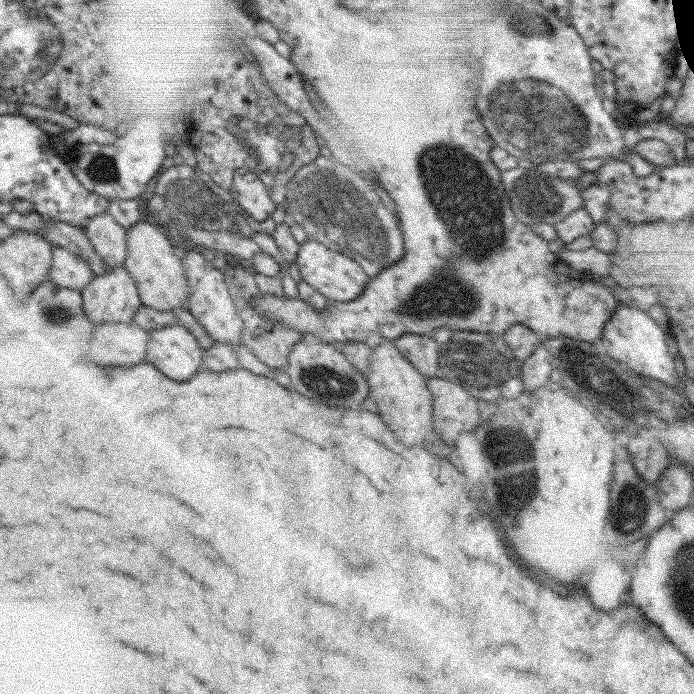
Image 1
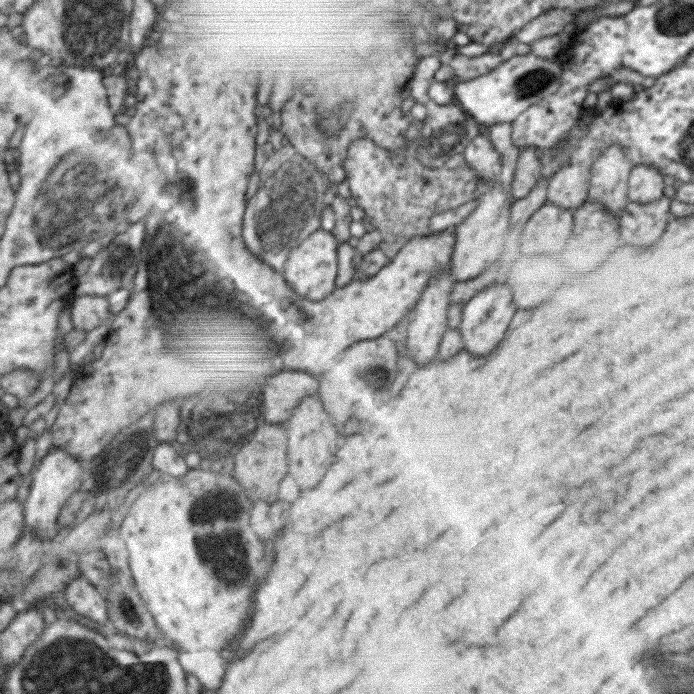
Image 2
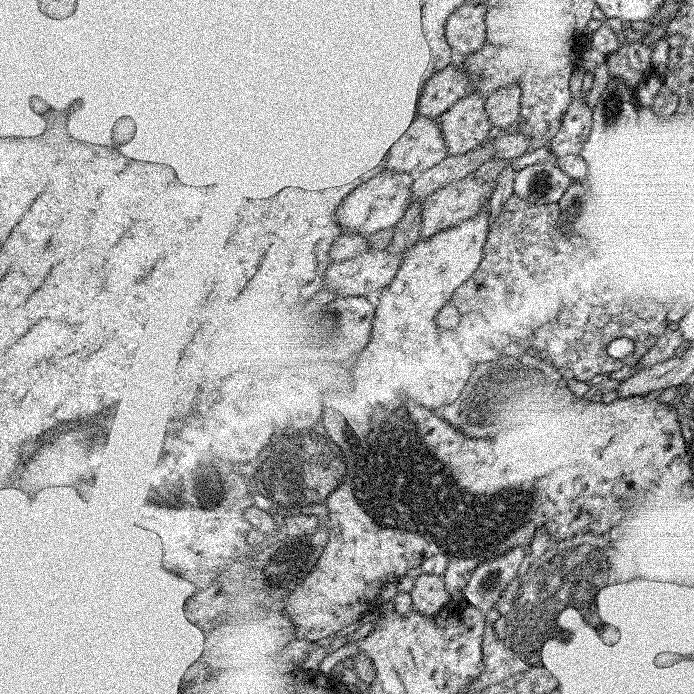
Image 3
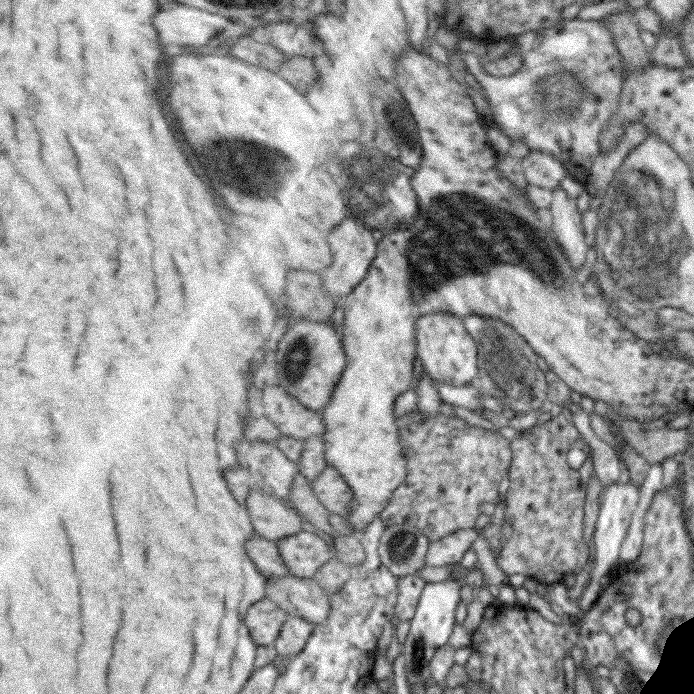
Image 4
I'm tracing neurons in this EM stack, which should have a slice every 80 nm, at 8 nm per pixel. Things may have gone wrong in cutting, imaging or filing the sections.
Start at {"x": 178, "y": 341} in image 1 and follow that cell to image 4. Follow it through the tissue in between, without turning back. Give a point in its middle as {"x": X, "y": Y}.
{"x": 269, "y": 471}

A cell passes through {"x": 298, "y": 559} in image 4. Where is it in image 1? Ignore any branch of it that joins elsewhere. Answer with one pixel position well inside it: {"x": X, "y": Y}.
{"x": 113, "y": 296}

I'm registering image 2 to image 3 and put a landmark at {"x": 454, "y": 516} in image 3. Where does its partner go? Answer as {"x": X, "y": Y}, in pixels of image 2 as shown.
{"x": 190, "y": 284}

